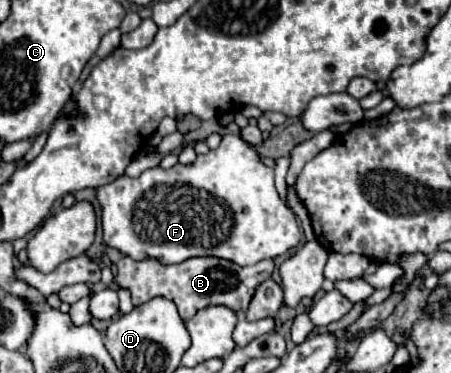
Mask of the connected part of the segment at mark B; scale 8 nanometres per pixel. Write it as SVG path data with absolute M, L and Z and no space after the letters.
M122 257L116 263L116 281L122 287L130 289L134 305L142 305L152 297L162 295L174 301L180 317L188 321L192 315L196 315L196 311L208 305L226 305L236 311L246 311L256 287L266 279L270 279L272 269L274 269L274 259L262 259L256 265L240 267L232 261L218 257L192 257L176 265L164 265L158 259L134 261L130 257Z

